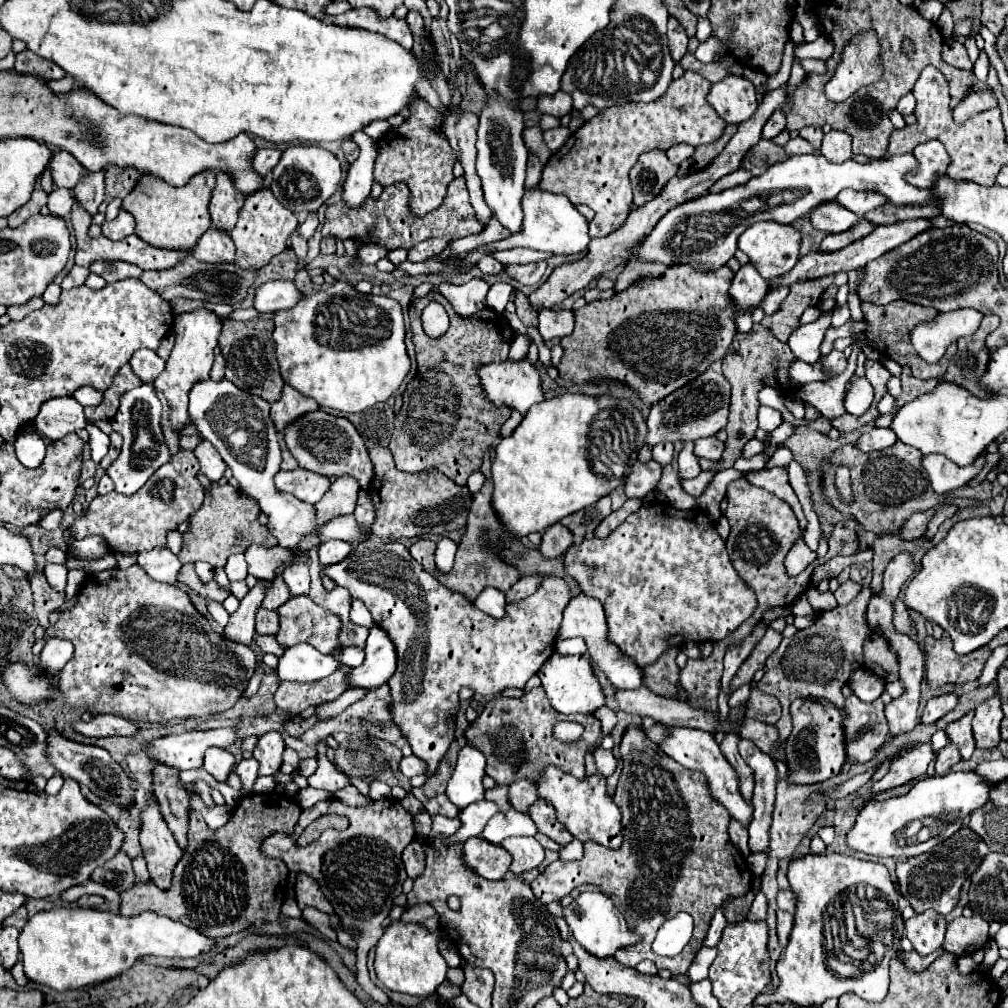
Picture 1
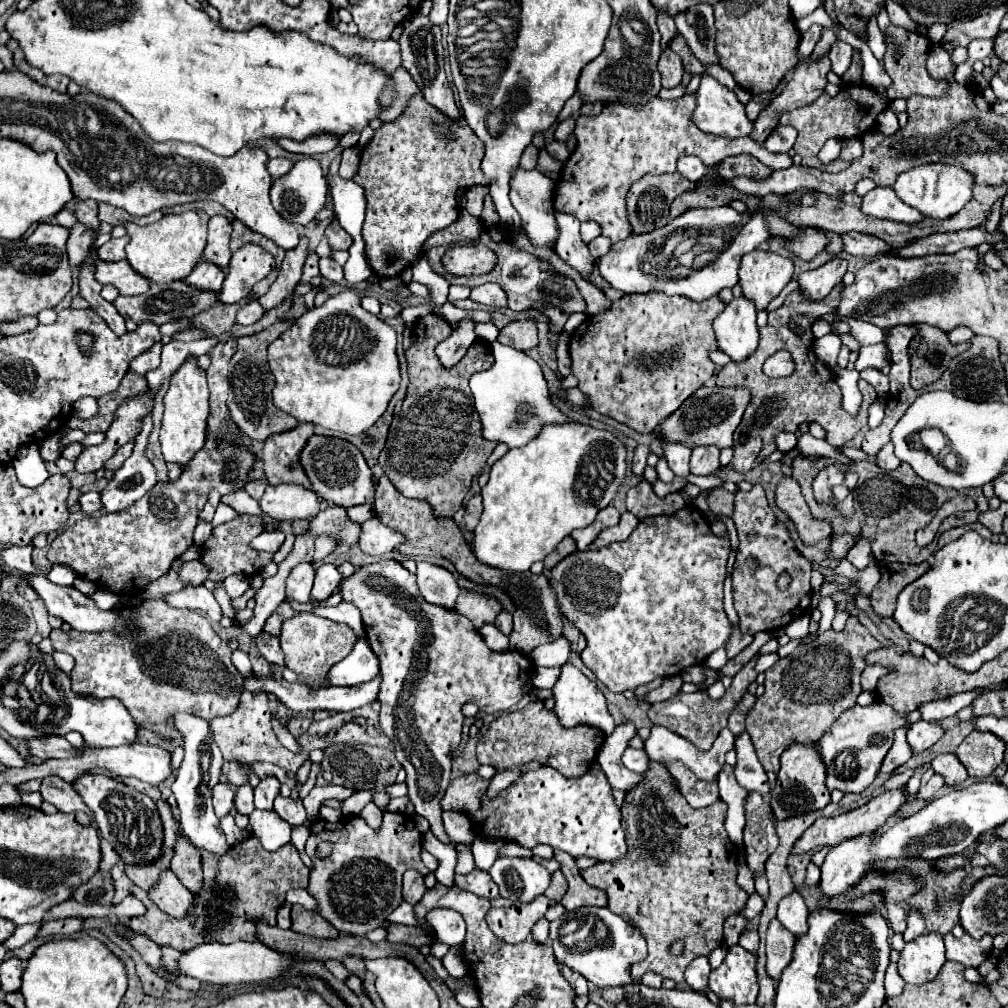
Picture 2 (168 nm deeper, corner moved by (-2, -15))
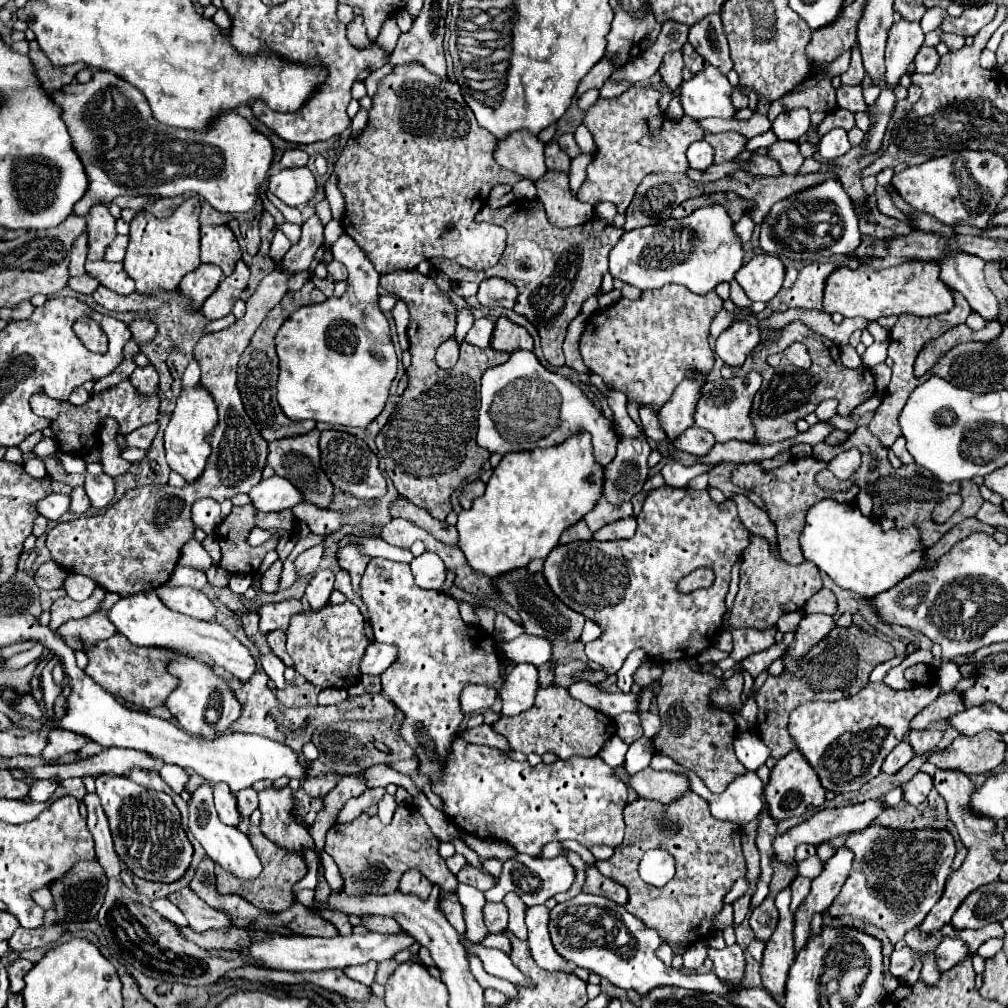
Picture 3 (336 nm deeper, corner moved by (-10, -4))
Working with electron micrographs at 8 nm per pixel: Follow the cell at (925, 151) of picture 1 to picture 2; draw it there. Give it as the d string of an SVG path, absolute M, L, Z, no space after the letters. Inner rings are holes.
M922 164L922 166L916 166L916 168L900 174L892 188L902 202L916 206L916 210L920 210L924 216L942 220L942 218L956 214L970 200L972 186L974 186L974 176L958 166Z

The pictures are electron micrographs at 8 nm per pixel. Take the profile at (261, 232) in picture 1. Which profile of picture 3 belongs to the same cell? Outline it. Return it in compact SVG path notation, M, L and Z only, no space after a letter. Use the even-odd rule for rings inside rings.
M238 261L234 273L230 277L224 277L218 285L218 289L206 299L206 303L202 305L202 315L208 321L226 317L232 311L232 305L236 303L236 299L240 297L240 293L246 289L246 281L250 277L248 267Z

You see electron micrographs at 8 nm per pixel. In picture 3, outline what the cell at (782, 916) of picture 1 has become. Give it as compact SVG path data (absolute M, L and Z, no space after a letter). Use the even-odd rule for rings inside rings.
M784 887L776 895L776 907L780 911L780 921L778 927L774 929L770 941L766 943L764 949L764 959L760 967L760 977L762 977L762 987L780 1001L784 997L784 987L786 987L786 975L790 965L794 963L794 945L792 945L792 927L794 927L794 917L788 911L790 905L790 887Z

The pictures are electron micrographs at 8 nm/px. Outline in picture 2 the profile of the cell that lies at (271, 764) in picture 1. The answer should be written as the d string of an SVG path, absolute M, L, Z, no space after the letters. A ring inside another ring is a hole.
M266 776L260 780L260 784L254 788L254 804L256 808L270 810L274 798L280 794L280 782L276 776Z

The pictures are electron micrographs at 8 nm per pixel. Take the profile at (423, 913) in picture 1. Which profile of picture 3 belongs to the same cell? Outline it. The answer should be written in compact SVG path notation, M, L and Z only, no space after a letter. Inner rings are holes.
M362 917L362 925L378 933L400 933L400 925L392 917Z

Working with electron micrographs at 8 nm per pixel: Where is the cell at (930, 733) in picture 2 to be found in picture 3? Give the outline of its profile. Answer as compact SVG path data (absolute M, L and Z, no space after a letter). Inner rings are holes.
M924 729L924 731L910 731L908 733L908 743L912 745L916 755L924 755L932 751L942 739L942 731L938 729Z

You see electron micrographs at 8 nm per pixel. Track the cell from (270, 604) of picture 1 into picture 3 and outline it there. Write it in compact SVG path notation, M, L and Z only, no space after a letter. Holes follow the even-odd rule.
M296 599L290 601L282 601L282 603L268 603L264 607L260 607L258 615L260 615L260 631L266 635L274 629L288 629L288 621L292 615L302 613L302 603Z

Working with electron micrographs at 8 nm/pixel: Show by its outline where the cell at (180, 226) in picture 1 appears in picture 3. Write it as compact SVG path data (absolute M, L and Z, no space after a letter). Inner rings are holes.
M196 197L184 201L168 219L156 219L154 215L140 211L130 223L130 245L122 261L124 271L136 283L136 293L148 295L146 291L178 289L182 277L200 265L200 203Z

